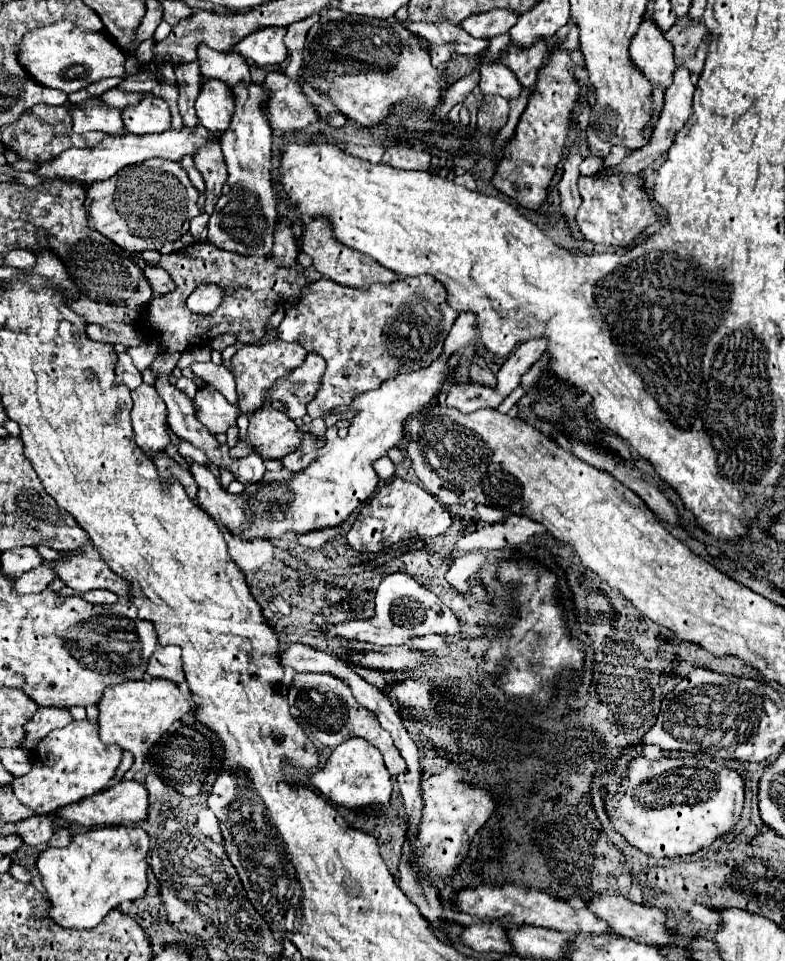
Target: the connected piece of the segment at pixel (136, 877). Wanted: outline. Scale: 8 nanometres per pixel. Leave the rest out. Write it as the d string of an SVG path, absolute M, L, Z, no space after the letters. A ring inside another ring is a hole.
M118 825L78 833L70 839L68 847L48 847L42 851L36 859L36 871L52 905L50 919L66 929L92 929L118 903L144 897L148 887L148 849L150 839L144 829Z

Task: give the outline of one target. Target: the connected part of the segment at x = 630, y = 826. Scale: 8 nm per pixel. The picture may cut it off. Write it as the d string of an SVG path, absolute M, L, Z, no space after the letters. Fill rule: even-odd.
M694 755L686 759L646 759L636 757L628 767L626 785L616 795L606 795L606 811L614 823L614 829L626 837L626 841L652 857L680 857L694 855L696 851L710 847L712 841L730 833L740 821L744 807L744 777L710 757Z

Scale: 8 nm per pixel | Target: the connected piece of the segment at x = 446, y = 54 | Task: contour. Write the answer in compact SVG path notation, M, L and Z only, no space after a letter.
M444 43L444 45L434 45L430 49L430 59L432 59L432 65L438 67L446 61L450 61L450 57L454 55L454 45L452 43Z

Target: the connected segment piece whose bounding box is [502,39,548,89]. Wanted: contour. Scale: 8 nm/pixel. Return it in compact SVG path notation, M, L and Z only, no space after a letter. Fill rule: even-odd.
M538 41L538 45L532 45L528 49L510 49L508 55L502 59L502 63L516 75L518 83L526 89L532 87L538 79L538 71L544 65L546 59L546 41Z

